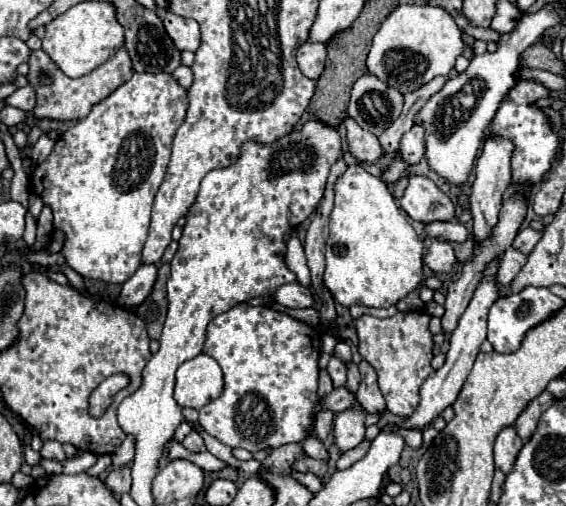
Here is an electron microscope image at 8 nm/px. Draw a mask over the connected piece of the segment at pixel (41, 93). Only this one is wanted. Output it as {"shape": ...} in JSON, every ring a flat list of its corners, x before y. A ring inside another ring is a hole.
{"shape":[[39,49,39,51,33,51,29,55,29,73,27,73,27,81,29,85,35,89,37,93,37,105,33,109,33,115,37,119,57,119,57,121,73,121,73,119,85,119,91,111,93,105,97,105,99,101,103,101,105,97,109,97,119,85,123,85,127,79,131,79,133,75,133,67,131,67,131,59,127,55,125,49,117,51,117,55,113,55,113,59,109,59,107,63,103,63,101,67,97,67,95,71,91,71,89,75,83,75,83,77,77,77,77,79,71,79,67,77,53,61,51,57],[39,71,47,71,51,73,53,77,53,83,43,87,39,85]]}

